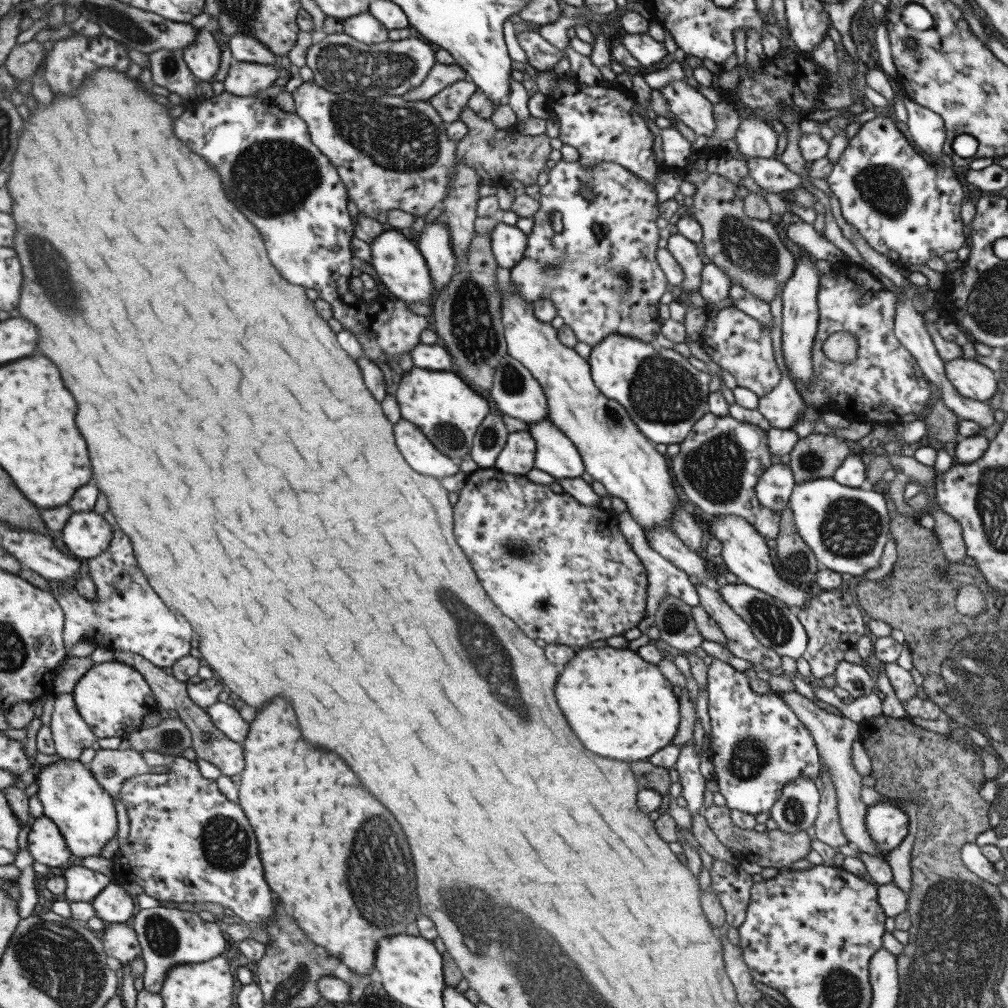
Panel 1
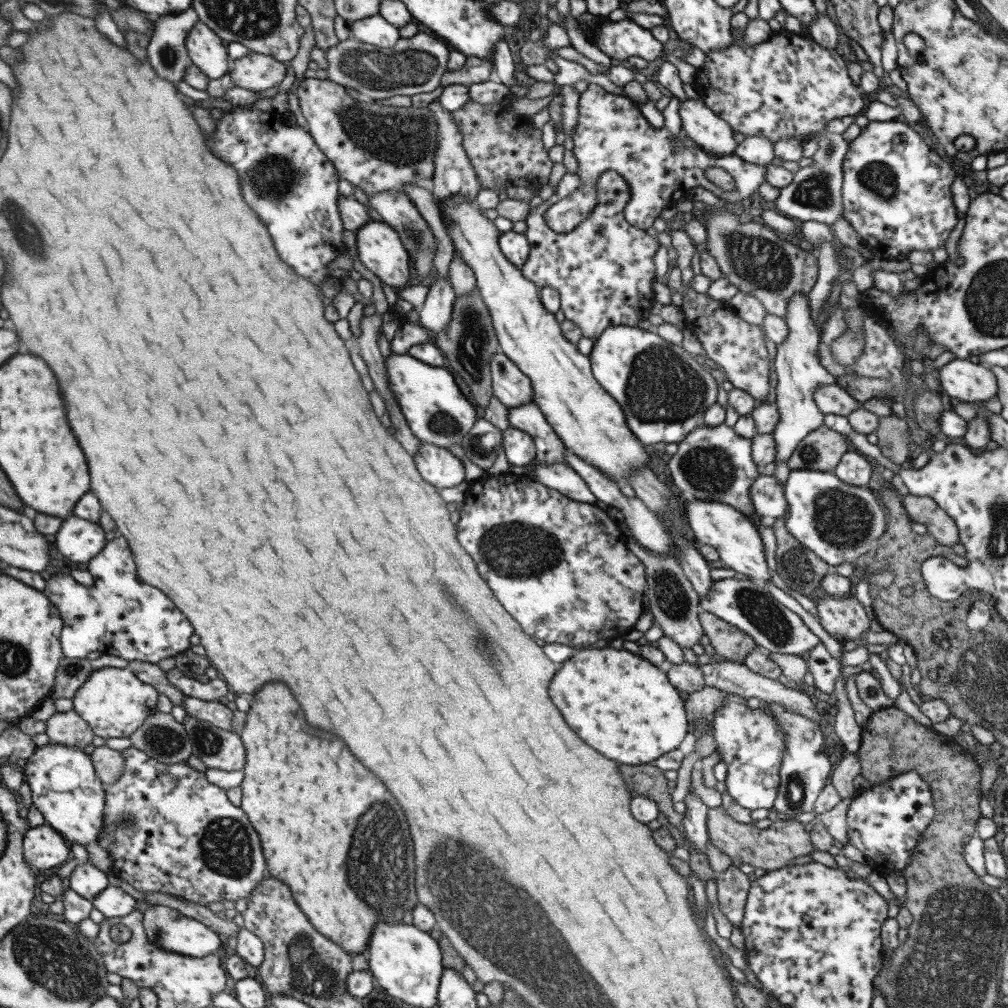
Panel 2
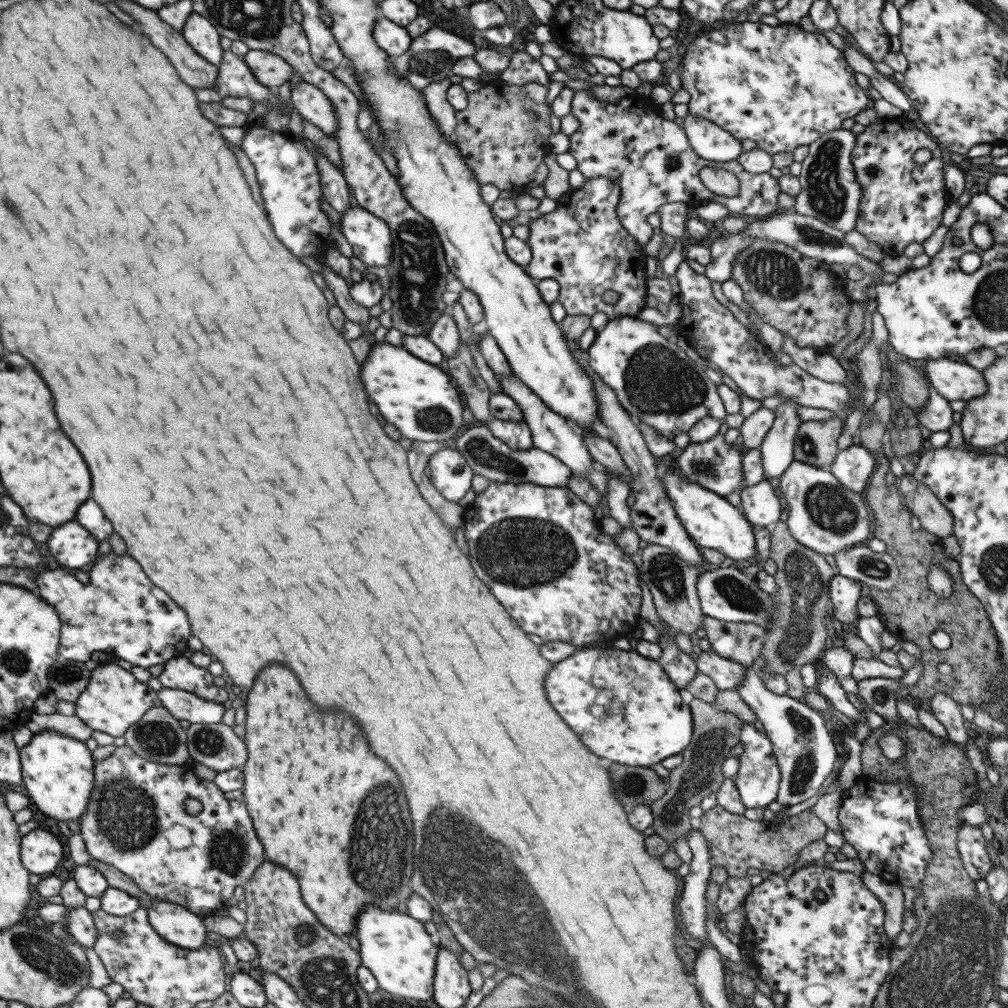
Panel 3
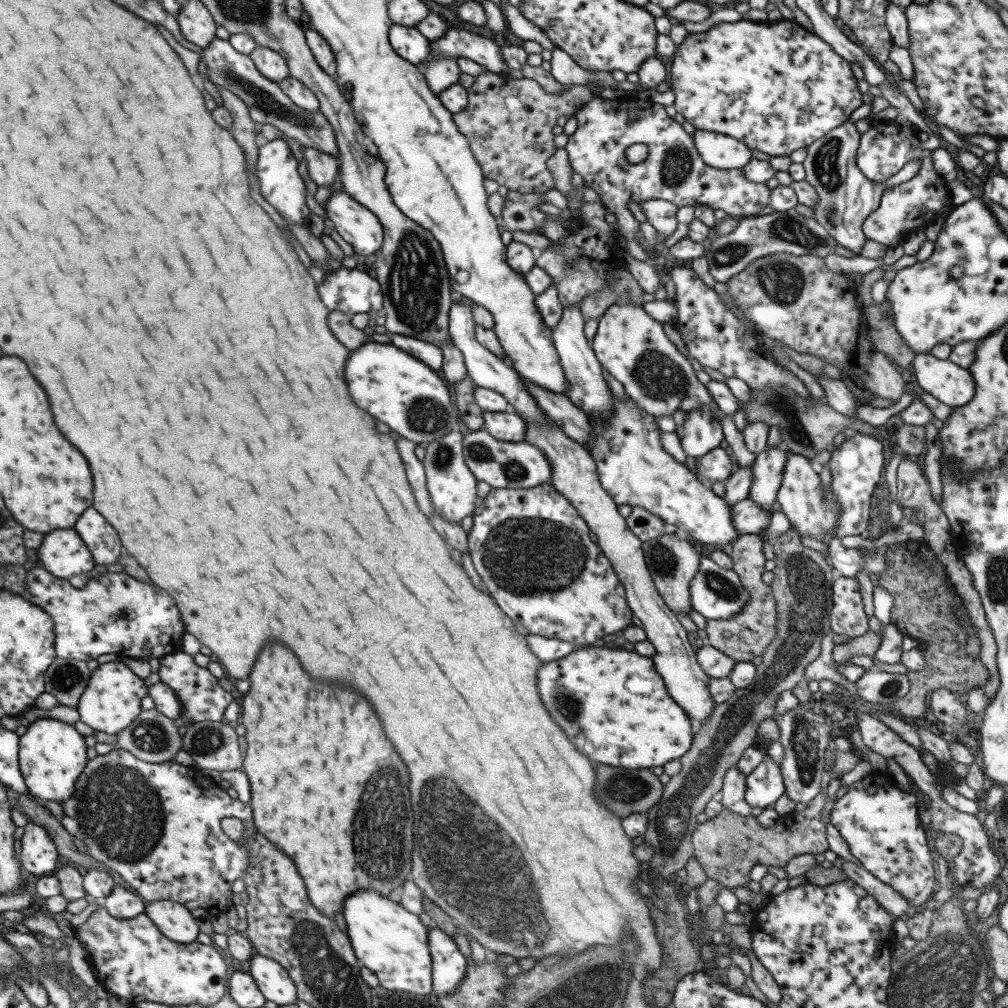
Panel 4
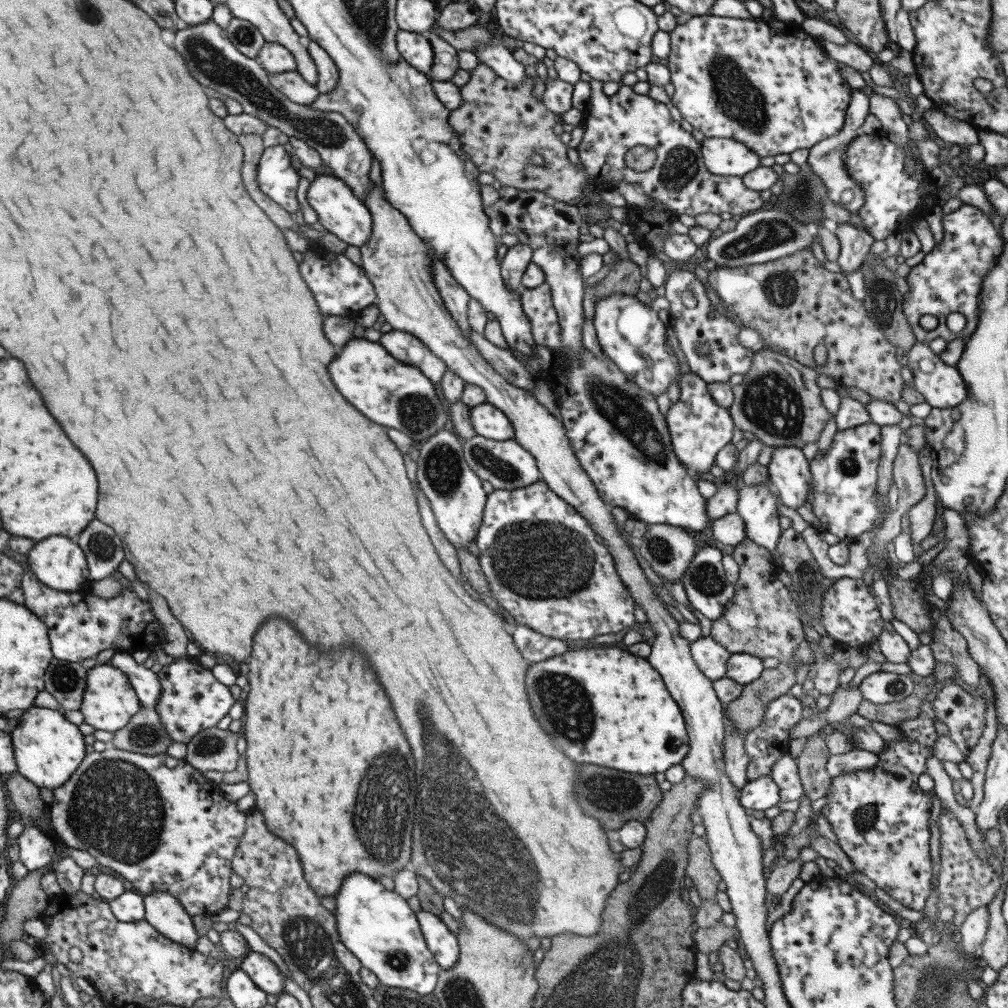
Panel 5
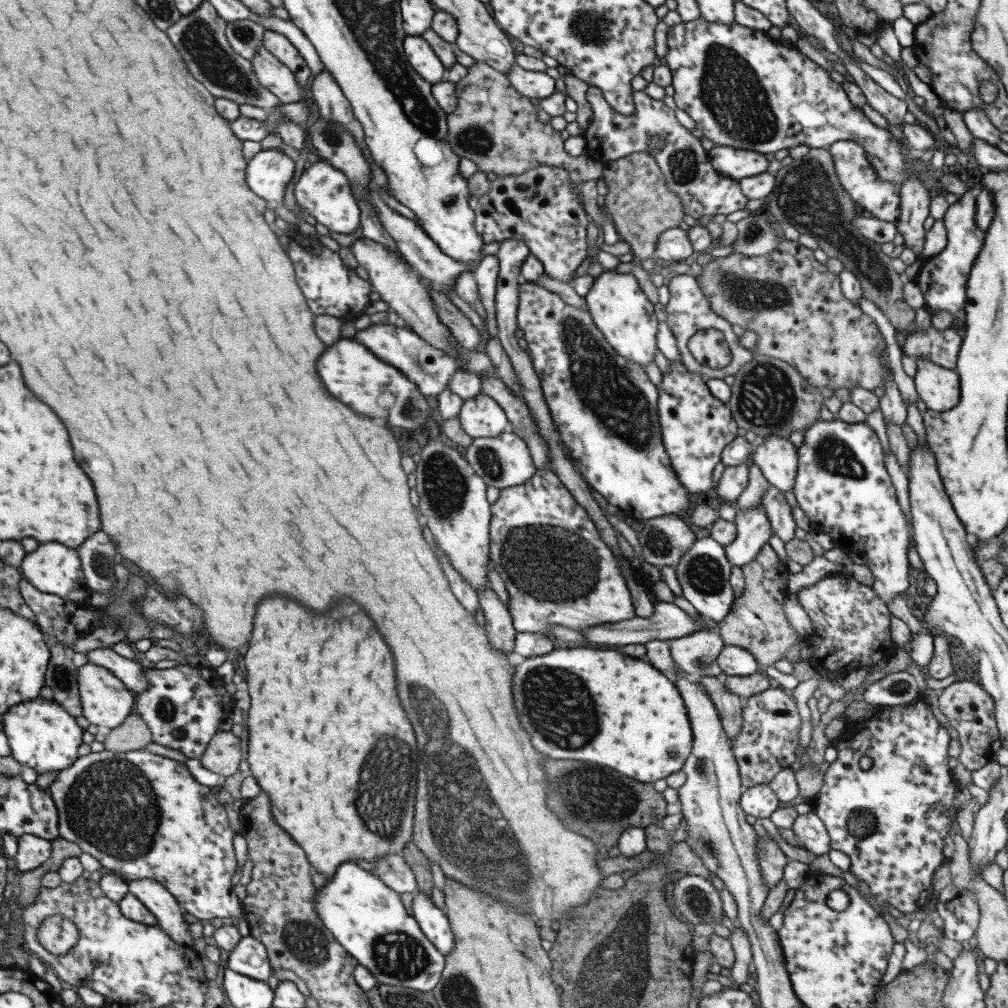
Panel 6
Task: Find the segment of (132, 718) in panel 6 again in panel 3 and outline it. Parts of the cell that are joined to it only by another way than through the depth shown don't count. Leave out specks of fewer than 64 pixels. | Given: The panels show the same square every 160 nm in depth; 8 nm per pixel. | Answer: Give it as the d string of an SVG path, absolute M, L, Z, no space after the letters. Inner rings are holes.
M151 707L143 713L143 716L134 722L122 734L127 745L133 754L148 760L149 762L158 762L166 765L181 765L191 762L186 746L186 730L179 727L175 720L163 707Z

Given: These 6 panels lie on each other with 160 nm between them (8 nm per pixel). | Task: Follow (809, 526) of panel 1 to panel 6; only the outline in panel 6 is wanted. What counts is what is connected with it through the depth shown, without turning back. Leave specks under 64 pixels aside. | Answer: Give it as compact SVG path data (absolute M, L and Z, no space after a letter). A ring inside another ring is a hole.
M775 434L757 439L749 462L754 464L768 484L777 490L792 489L797 468L797 448L789 440Z

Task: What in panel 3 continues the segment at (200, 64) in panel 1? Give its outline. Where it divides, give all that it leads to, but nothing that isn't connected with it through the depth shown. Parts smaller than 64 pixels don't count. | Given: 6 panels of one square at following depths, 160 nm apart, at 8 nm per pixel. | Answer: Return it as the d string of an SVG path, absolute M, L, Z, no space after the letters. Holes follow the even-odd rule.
M196 12L190 13L181 28L182 37L201 58L218 66L223 52L219 42L220 36L207 19L195 14Z

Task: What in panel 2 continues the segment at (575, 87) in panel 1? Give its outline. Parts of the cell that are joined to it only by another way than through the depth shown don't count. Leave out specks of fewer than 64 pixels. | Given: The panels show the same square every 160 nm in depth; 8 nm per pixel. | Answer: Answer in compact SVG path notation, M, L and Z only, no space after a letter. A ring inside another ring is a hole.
M589 83L586 89L579 95L577 125L575 125L575 131L571 135L571 140L573 142L572 153L577 161L576 175L580 180L580 184L578 184L575 192L568 194L565 199L558 200L543 213L543 220L551 230L558 233L568 232L575 228L591 212L596 203L595 181L599 175L609 170L619 174L625 180L628 186L629 198L624 204L623 216L631 226L639 230L647 230L647 228L651 227L653 220L655 220L663 208L672 206L680 199L688 199L689 195L692 194L691 190L697 188L697 186L709 190L709 192L712 192L717 198L725 202L737 202L737 200L753 196L757 192L759 185L766 180L765 168L763 166L748 164L748 162L741 160L741 158L733 154L727 156L705 154L697 146L683 147L682 150L679 149L676 153L672 153L672 140L667 128L664 126L657 129L651 127L643 118L639 109L639 104L633 102L629 97L606 92L594 83ZM707 168L721 168L725 170L731 176L731 179L734 180L734 190L721 190L718 186L705 179L704 174Z

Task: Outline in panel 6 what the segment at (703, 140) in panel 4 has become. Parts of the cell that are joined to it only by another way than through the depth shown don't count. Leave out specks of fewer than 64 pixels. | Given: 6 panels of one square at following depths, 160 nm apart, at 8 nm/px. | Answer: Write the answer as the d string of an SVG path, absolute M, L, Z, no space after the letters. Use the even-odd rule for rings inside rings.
M714 145L707 154L714 172L721 177L736 181L741 178L755 177L766 171L768 165L764 154L730 146Z

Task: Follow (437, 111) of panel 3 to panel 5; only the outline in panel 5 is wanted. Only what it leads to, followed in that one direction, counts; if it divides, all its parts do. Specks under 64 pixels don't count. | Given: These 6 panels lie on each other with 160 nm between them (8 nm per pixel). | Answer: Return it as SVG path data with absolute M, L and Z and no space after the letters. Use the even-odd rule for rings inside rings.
M432 31L425 32L423 35L429 41L433 53L432 65L427 76L438 81L449 81L458 69L458 50L445 40L441 40Z

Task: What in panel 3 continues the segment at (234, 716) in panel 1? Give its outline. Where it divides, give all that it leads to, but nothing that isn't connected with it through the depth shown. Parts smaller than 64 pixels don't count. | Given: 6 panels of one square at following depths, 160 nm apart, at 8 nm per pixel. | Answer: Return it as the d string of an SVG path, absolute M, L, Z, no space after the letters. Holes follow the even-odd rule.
M162 687L156 692L161 707L175 720L187 720L191 726L214 727L221 722L224 708L211 700L203 700L189 692Z

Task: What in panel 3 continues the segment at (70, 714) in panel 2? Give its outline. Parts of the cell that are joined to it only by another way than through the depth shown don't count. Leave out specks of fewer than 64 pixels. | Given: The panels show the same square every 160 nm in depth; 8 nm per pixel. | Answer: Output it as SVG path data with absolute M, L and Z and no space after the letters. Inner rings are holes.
M32 712L23 725L33 733L38 733L42 730L52 730L56 733L79 739L81 742L87 740L92 732L91 728L84 722L81 722L81 719L74 714L66 716L56 712L50 715L40 715Z

